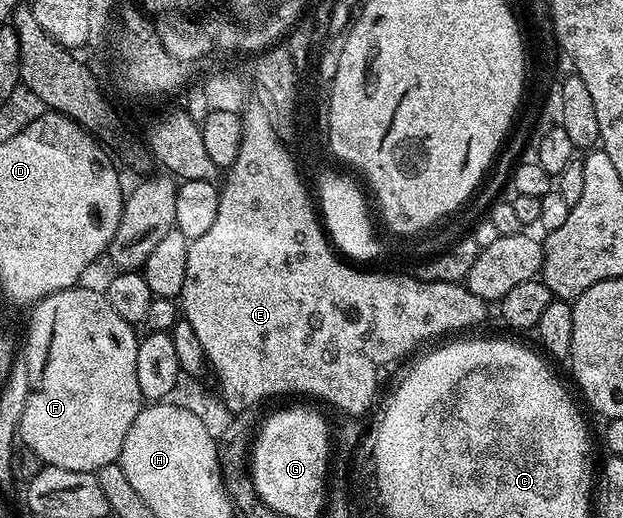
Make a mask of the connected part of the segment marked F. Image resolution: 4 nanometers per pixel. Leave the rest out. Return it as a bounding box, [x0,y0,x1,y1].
[18,286,142,474]

